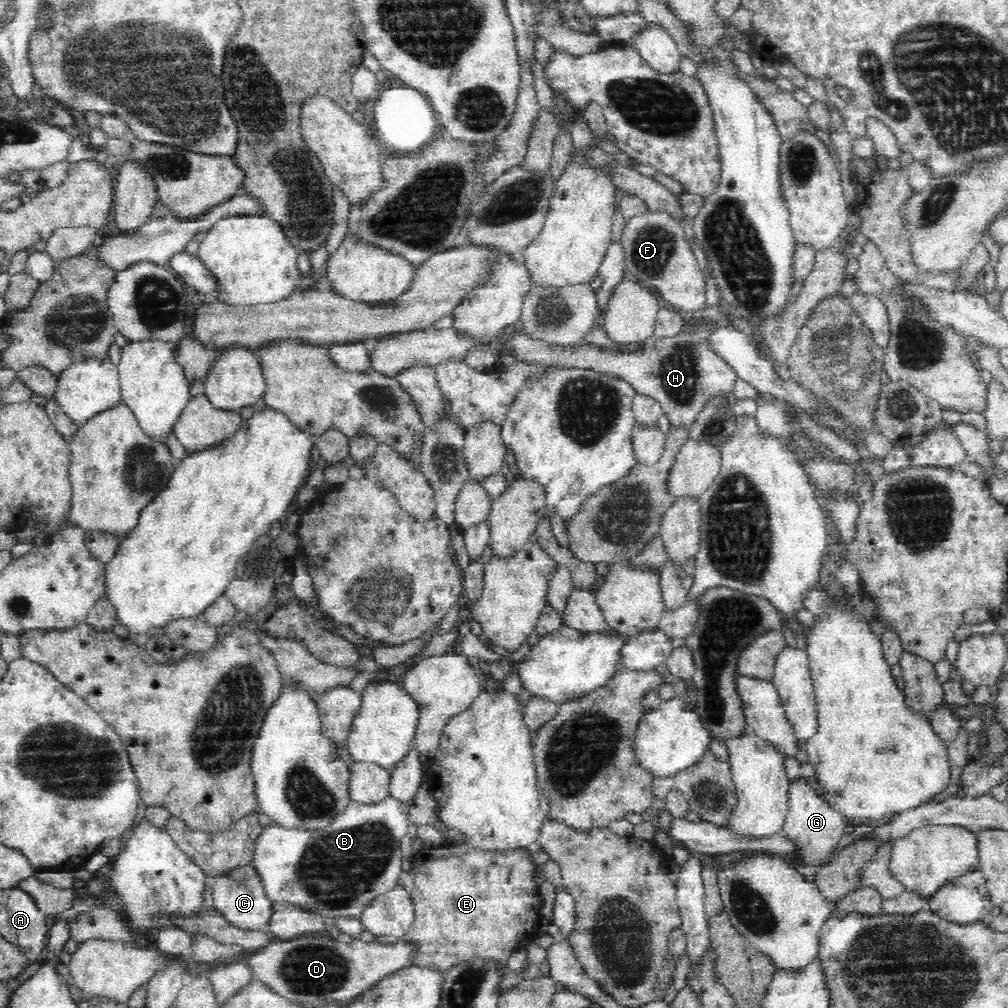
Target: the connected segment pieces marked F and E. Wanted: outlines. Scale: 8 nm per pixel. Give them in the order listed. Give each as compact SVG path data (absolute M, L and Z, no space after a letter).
M648 210L644 214L636 214L626 221L621 244L625 254L623 266L627 276L630 276L633 281L640 282L648 289L656 288L662 298L676 310L702 313L702 310L707 306L704 272L702 272L702 268L698 265L698 260L689 246L686 234L680 226L679 218L672 217L664 211Z
M462 843L461 845L458 845L458 848L462 848L462 854L448 854L448 856L438 856L438 858L432 858L432 856L426 856L426 852L422 854L422 852L418 852L418 856L414 856L414 859L412 860L412 872L414 874L414 884L416 885L416 888L414 888L414 892L411 892L412 901L414 901L414 908L416 911L415 914L415 921L412 923L411 930L408 930L408 933L404 936L404 939L407 939L408 941L416 941L418 943L418 950L416 950L416 954L412 956L412 960L410 960L410 963L418 963L418 965L436 965L440 967L440 970L444 972L444 978L445 978L445 972L448 969L451 969L452 966L454 966L456 963L462 962L464 959L475 957L476 955L479 955L480 957L488 957L489 959L499 959L500 961L504 962L504 967L506 967L506 970L508 970L508 965L506 965L506 962L508 961L508 958L512 954L512 952L518 950L519 948L524 947L529 942L536 939L540 934L541 930L539 927L539 920L541 918L540 915L540 906L542 904L540 903L540 895L539 895L539 887L537 884L533 881L533 872L536 871L536 866L533 866L531 861L531 855L525 851L524 848L519 849L502 849L502 850L492 850L492 849L483 849L477 846L468 845L468 843Z

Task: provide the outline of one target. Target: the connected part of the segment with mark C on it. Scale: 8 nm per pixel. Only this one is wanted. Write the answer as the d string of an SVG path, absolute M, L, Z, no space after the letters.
M254 865L238 866L227 875L220 875L211 881L213 906L235 927L242 930L260 930L269 924L274 914L272 899L264 888L260 873Z

